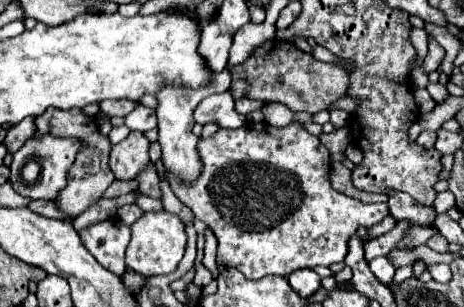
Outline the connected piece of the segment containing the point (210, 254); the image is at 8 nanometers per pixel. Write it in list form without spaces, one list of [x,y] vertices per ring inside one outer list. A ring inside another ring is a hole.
[[[206,228],[204,232],[206,236],[206,248],[204,248],[204,260],[202,264],[212,272],[212,280],[218,278],[218,266],[216,266],[216,236],[210,228]]]

